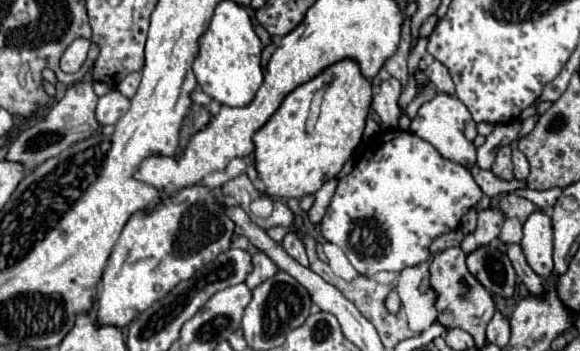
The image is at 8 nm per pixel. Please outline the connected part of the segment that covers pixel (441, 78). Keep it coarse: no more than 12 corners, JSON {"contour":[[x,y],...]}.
{"contour":[[432,61],[426,69],[432,85],[454,95],[454,83],[448,69],[440,61]]}

